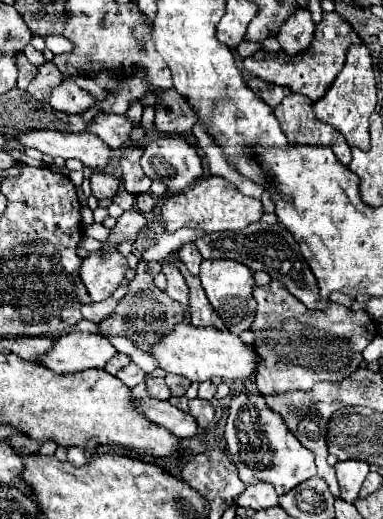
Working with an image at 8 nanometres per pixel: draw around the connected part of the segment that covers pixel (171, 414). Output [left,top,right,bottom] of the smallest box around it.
[133,383,199,439]

